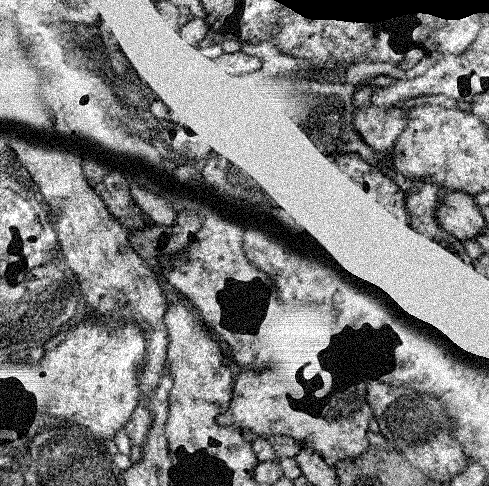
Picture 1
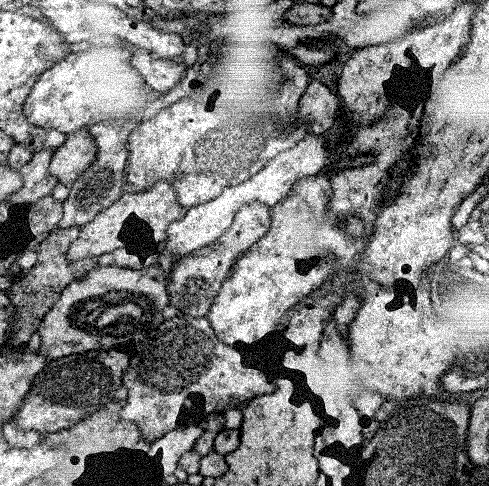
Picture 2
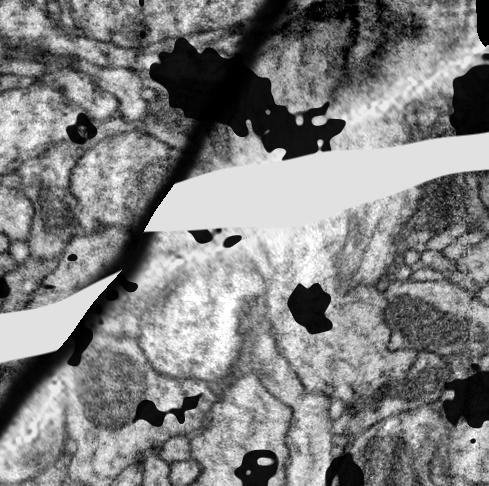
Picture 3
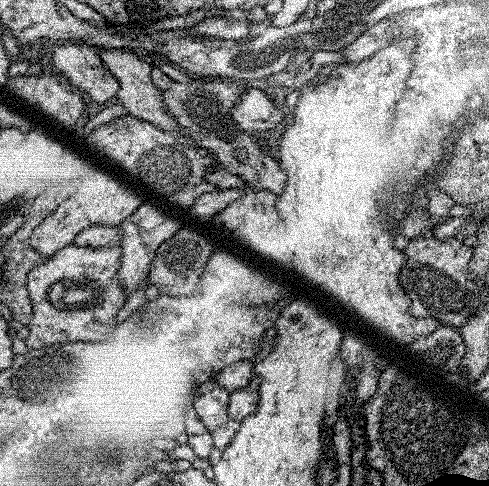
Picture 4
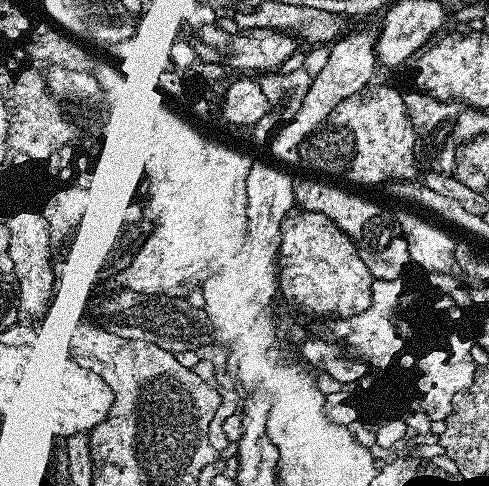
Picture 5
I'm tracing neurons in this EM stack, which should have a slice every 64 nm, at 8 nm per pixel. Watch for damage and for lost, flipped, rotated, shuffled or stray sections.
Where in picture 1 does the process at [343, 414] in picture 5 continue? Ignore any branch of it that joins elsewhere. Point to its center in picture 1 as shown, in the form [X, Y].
[266, 472]

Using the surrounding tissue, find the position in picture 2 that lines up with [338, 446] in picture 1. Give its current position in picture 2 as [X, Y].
[159, 416]

